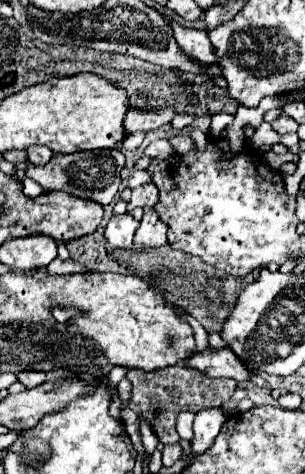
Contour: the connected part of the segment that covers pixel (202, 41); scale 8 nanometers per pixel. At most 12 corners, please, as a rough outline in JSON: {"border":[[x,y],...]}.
{"border":[[168,21],[182,51],[202,63],[218,63],[206,31]]}

